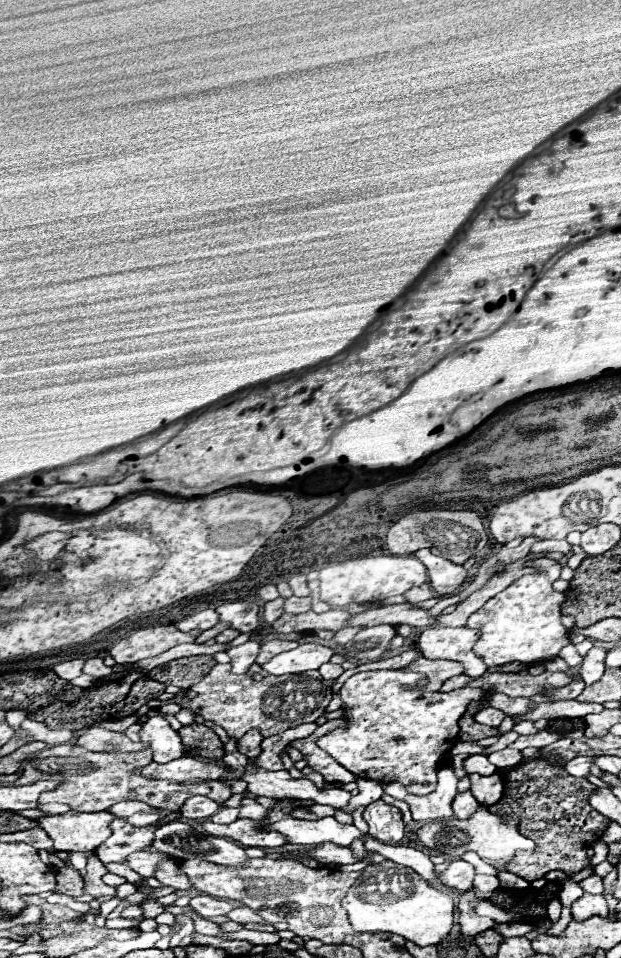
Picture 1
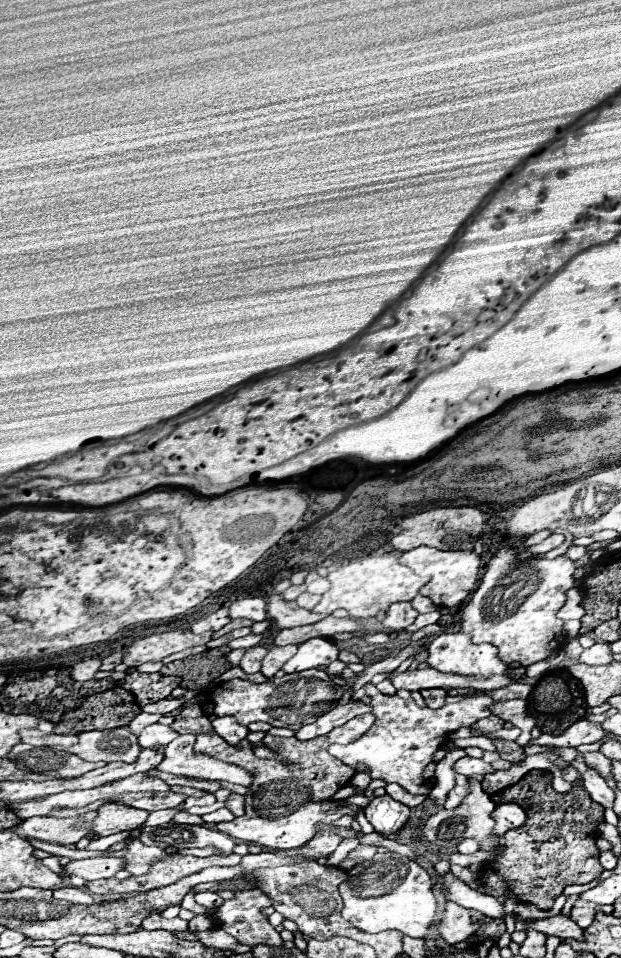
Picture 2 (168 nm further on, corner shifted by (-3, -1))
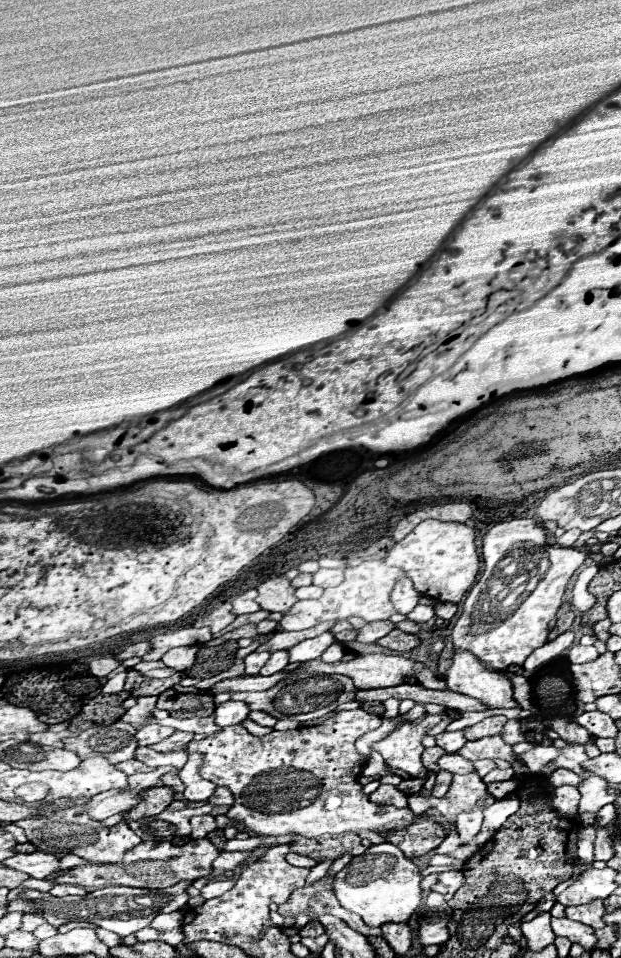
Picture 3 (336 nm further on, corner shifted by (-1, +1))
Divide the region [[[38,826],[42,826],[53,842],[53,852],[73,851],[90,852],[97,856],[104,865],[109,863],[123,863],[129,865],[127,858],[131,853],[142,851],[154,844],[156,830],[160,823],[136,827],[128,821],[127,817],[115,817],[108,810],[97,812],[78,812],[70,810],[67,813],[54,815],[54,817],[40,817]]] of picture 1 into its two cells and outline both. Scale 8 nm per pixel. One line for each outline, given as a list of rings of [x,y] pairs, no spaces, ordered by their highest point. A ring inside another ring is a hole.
[[[70,810],[67,813],[54,815],[54,817],[40,817],[38,826],[42,826],[48,837],[53,842],[53,852],[64,851],[70,853],[73,851],[94,852],[99,844],[109,837],[110,823],[115,819],[108,810],[97,812],[78,812]]]
[[[115,817],[110,823],[109,837],[92,853],[104,865],[109,863],[129,865],[127,858],[131,853],[142,851],[154,844],[155,833],[160,825],[154,823],[145,827],[136,827],[127,817]]]

